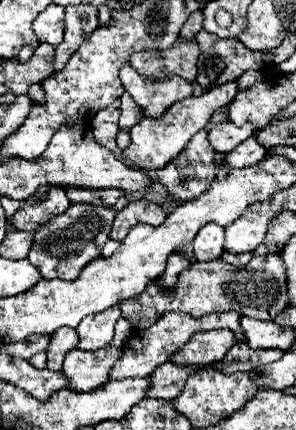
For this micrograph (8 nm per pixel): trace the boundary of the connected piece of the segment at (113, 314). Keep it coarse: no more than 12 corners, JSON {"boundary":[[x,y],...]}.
{"boundary":[[118,306],[86,316],[76,328],[78,348],[108,346]]}

